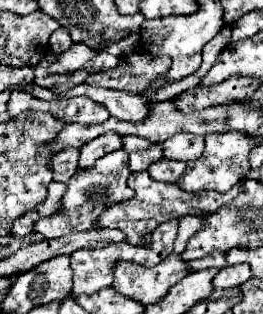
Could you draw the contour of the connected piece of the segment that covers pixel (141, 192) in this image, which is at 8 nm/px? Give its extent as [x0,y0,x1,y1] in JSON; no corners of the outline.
[95,172,243,246]

